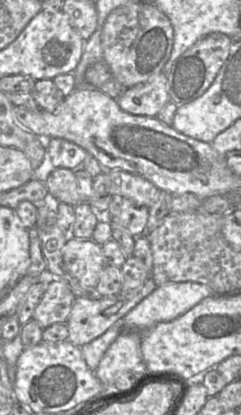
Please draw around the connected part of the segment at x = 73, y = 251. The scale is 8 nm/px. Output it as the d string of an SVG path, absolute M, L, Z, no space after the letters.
M70 237L62 249L64 269L81 286L94 290L106 267L102 245Z

